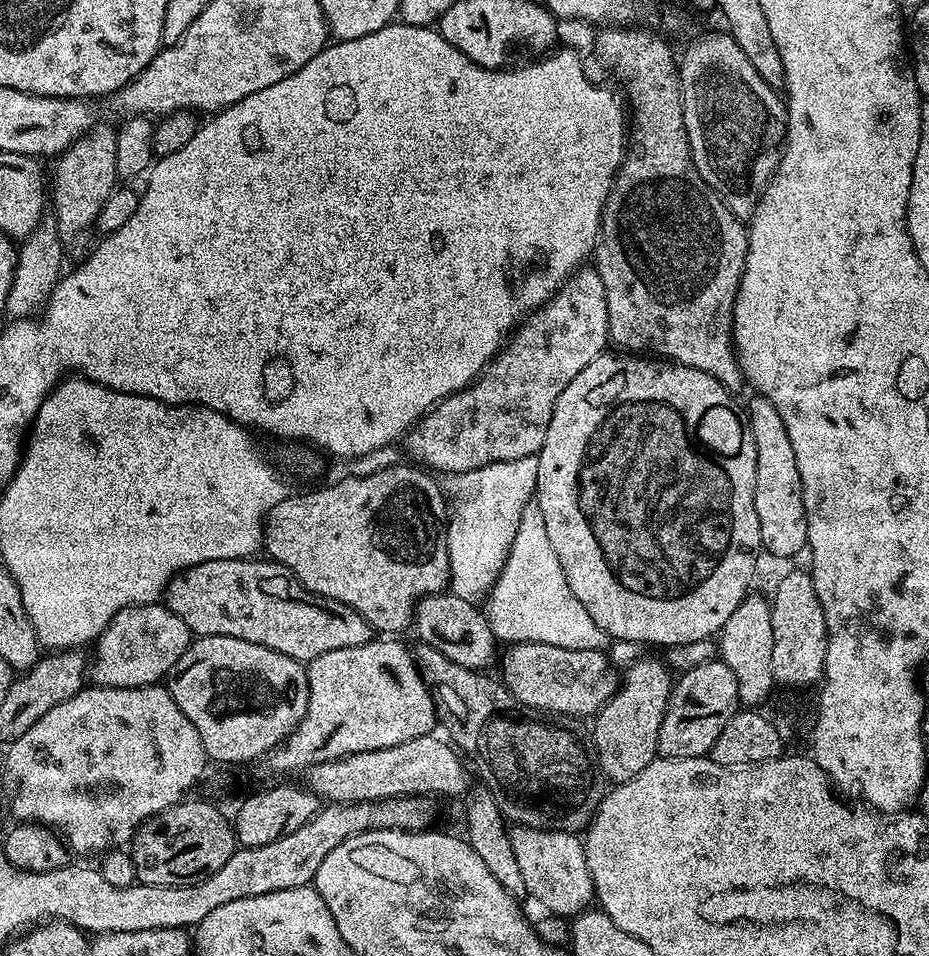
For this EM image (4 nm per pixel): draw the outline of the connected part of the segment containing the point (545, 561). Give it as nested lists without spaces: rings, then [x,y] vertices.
[[[535,502],[524,508],[504,568],[488,592],[486,601],[488,624],[500,642],[542,642],[546,646],[562,646],[566,650],[601,650],[610,640],[600,629],[598,622],[594,622],[594,618],[586,614],[586,606],[582,606],[582,602],[574,598],[574,590],[570,590],[570,582],[566,582],[566,574],[562,574],[562,562],[558,562],[558,554],[554,554],[554,546],[550,546],[550,538],[546,534],[546,518],[542,518],[540,505]]]

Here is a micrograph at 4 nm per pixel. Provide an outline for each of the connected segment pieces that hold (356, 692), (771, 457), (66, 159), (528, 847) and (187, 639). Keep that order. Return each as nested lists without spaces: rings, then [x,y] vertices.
[[[373,638],[370,642],[366,642],[362,646],[350,646],[342,650],[330,650],[330,654],[322,654],[318,658],[307,661],[308,670],[308,705],[306,706],[306,714],[302,718],[300,725],[285,738],[279,747],[273,749],[267,757],[266,762],[276,772],[286,772],[294,768],[306,770],[309,765],[318,762],[330,762],[337,760],[343,756],[350,754],[358,754],[359,752],[369,752],[370,750],[378,750],[386,746],[402,746],[402,742],[410,742],[410,738],[422,738],[429,735],[433,731],[432,728],[438,721],[438,709],[434,699],[433,689],[429,688],[426,681],[420,677],[420,669],[416,667],[415,655],[404,644],[399,644],[396,638]]]
[[[759,394],[753,397],[748,408],[746,404],[746,419],[754,434],[756,451],[754,510],[758,514],[760,546],[772,556],[796,556],[805,551],[808,531],[798,462],[794,462],[794,446],[790,446],[790,434],[786,434],[782,414],[774,410],[774,402]]]
[[[99,128],[78,137],[60,153],[55,161],[56,185],[50,188],[50,208],[56,218],[60,242],[76,258],[83,257],[89,251],[88,231],[93,231],[102,206],[106,206],[110,194],[118,187],[116,128]]]
[[[519,826],[513,827],[508,833],[510,838],[510,846],[514,846],[514,858],[518,861],[522,873],[522,882],[526,882],[526,893],[529,897],[533,896],[538,903],[541,904],[541,909],[547,910],[553,916],[562,916],[565,918],[575,918],[580,915],[589,907],[588,903],[593,903],[594,893],[592,891],[592,879],[590,878],[590,870],[588,869],[588,863],[586,862],[586,854],[584,853],[583,839],[577,833],[574,832],[543,832],[537,828],[521,828]]]
[[[163,603],[122,608],[94,641],[96,657],[90,660],[91,683],[102,687],[126,688],[159,685],[174,662],[186,654],[193,639],[186,622],[182,622],[182,618],[178,618]]]

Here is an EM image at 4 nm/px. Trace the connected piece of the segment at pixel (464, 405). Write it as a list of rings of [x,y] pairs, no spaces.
[[[581,266],[543,308],[536,309],[527,322],[515,329],[506,346],[501,347],[487,368],[467,388],[441,400],[408,429],[402,440],[403,451],[408,451],[413,461],[421,460],[416,462],[429,464],[424,466],[437,468],[432,470],[443,474],[472,471],[499,460],[537,455],[542,442],[546,442],[546,430],[562,390],[566,390],[566,386],[574,382],[574,378],[578,378],[594,358],[604,353],[609,344],[606,286],[602,286],[602,278],[595,267]]]

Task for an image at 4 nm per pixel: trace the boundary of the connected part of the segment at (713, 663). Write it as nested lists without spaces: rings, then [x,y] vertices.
[[[713,658],[679,673],[658,730],[657,753],[662,757],[694,758],[711,753],[718,734],[741,707],[738,680],[724,660]]]

